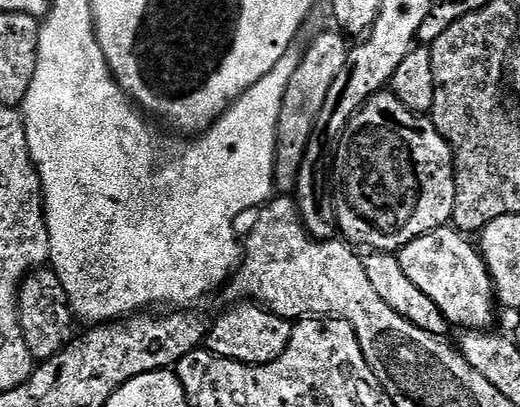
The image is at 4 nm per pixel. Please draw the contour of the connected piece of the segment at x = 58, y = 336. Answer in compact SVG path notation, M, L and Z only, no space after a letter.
M50 268L30 270L24 275L16 297L16 311L20 317L26 348L37 363L45 362L62 352L62 348L67 346L73 337L74 315L68 304L66 288L62 288L62 280L58 280L58 276Z

